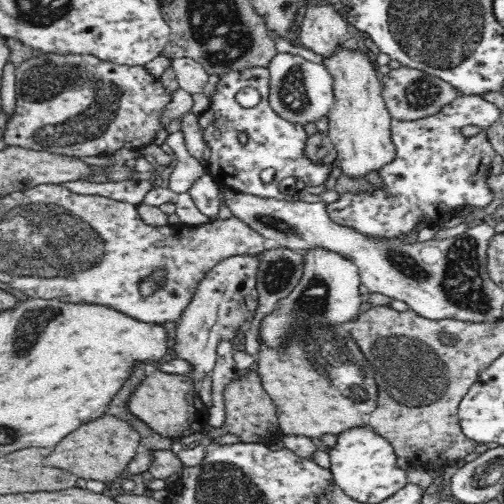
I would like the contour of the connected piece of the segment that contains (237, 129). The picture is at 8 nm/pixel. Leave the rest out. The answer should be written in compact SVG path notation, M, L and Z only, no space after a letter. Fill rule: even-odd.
M248 68L244 72L230 71L224 78L220 78L220 82L217 85L217 91L213 96L209 108L198 116L198 123L202 127L202 133L204 133L204 141L210 145L211 158L207 161L209 174L212 174L214 181L218 183L220 187L230 187L234 191L238 191L242 194L254 194L261 198L280 198L282 200L289 200L294 202L299 196L285 195L280 190L280 182L288 176L294 176L302 181L304 186L316 186L322 184L328 176L331 165L324 164L324 166L316 166L303 156L303 148L307 141L304 127L301 124L292 124L287 120L280 118L270 106L268 106L268 89L269 89L269 72L267 68ZM242 88L256 88L260 93L260 101L255 106L246 108L241 106L236 101L236 94L242 90ZM240 134L246 134L248 140L246 144L241 144L238 141ZM266 168L274 168L276 170L272 182L267 184L262 181L260 174L262 170Z

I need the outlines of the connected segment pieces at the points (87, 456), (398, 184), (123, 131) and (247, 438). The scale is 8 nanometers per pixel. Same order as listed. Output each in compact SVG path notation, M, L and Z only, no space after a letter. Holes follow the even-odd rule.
M106 412L96 418L94 422L88 422L84 426L80 426L78 430L70 432L43 462L46 466L66 468L86 480L106 482L126 470L128 462L141 449L140 437L139 432L127 422Z
M468 93L459 94L452 102L441 106L438 112L413 121L391 118L390 134L394 145L394 158L377 170L378 178L382 180L381 187L372 185L363 192L342 192L337 200L326 204L330 221L334 222L334 225L348 227L362 237L394 241L405 239L427 227L434 229L458 216L467 206L480 209L488 207L495 199L488 187L488 177L492 176L490 164L494 160L495 152L486 131L481 131L481 128L483 130L495 120L499 120L496 106L482 99L480 95ZM468 124L475 124L480 130L475 136L465 138L460 130Z
M42 54L40 57L30 58L30 60L26 60L22 66L16 68L15 89L15 105L12 114L9 116L10 120L6 122L6 127L1 137L6 146L22 147L73 157L109 155L121 148L136 149L136 151L138 151L146 145L151 144L156 131L161 128L158 124L160 110L162 110L171 99L170 95L164 92L161 77L150 74L143 66L120 66L113 62L100 62L100 60L92 54L66 54L66 56L60 56L59 54Z
M257 371L250 375L244 372L241 380L232 380L221 390L221 393L225 426L230 430L230 433L239 434L242 442L256 443L258 436L262 436L268 428L272 428L270 423L278 425L273 402L262 388Z

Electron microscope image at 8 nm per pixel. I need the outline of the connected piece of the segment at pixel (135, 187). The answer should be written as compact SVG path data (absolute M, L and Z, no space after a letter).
M126 180L126 182L105 182L96 183L91 181L68 181L61 185L75 194L97 195L128 202L134 206L142 203L146 191L150 190L156 181Z

